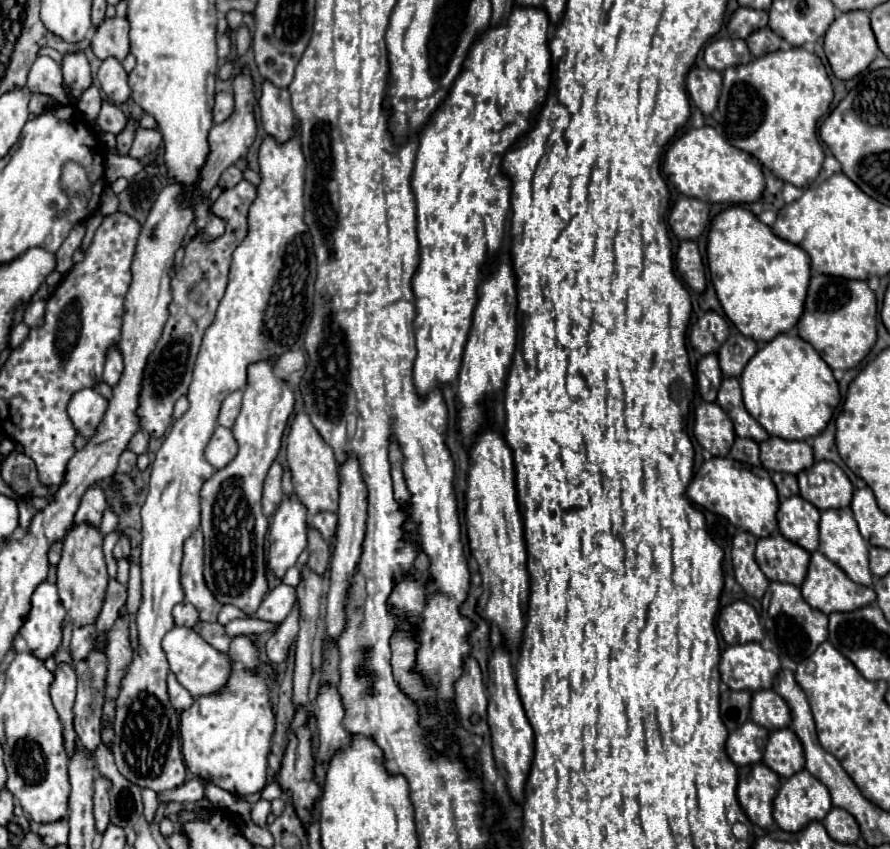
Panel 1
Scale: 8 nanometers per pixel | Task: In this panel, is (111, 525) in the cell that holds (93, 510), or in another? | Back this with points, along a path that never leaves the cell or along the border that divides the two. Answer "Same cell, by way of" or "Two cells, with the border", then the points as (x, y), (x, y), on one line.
Two cells, with the border (100, 529), (102, 518), (107, 507)

